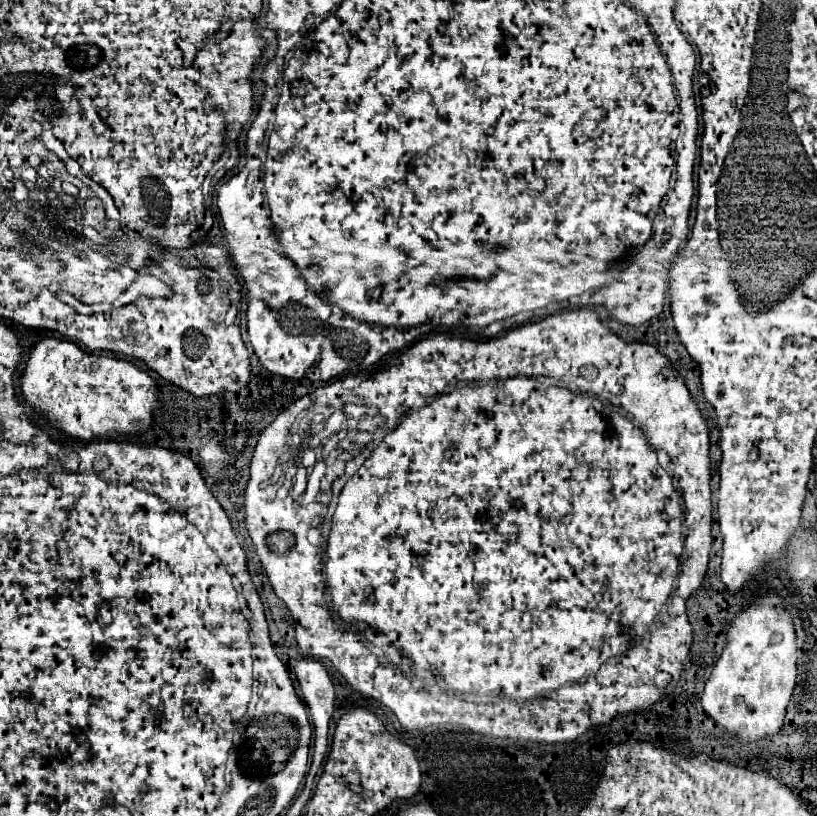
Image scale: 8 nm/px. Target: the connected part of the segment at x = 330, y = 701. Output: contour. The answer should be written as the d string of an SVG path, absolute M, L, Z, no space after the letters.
M306 659L298 661L294 667L294 675L298 679L302 701L308 705L312 727L314 727L312 765L306 779L316 779L328 749L328 731L334 713L334 685L324 665L318 661L306 661Z

